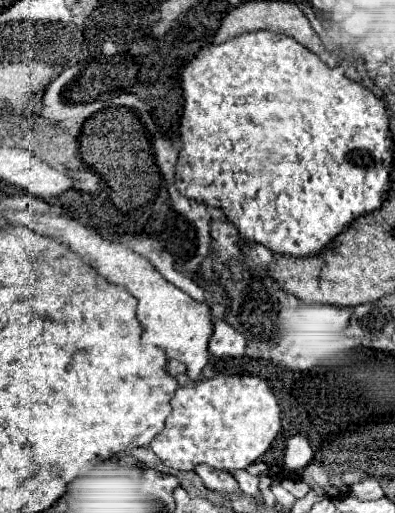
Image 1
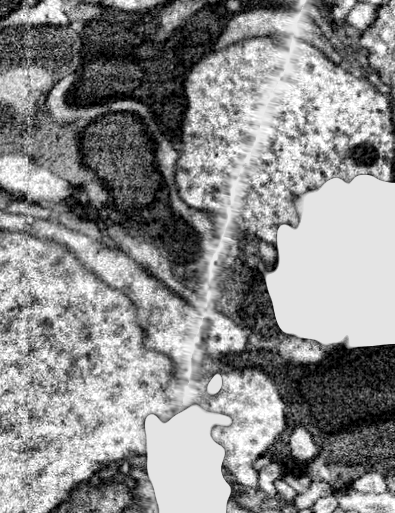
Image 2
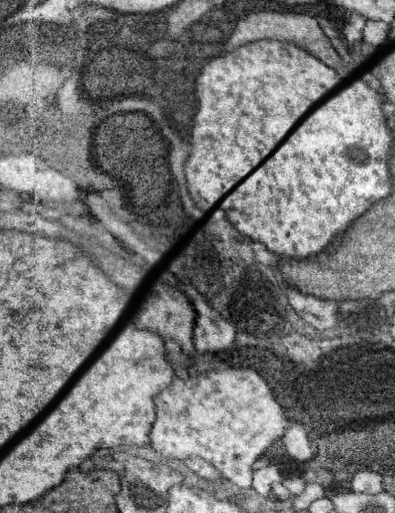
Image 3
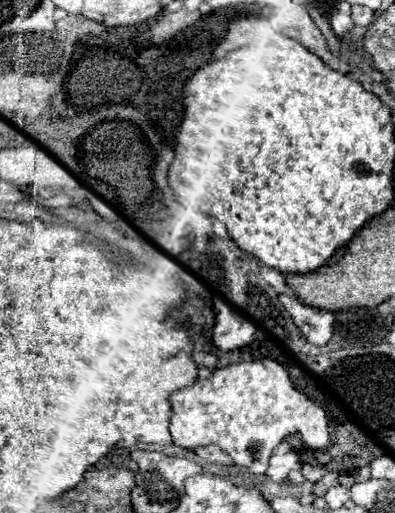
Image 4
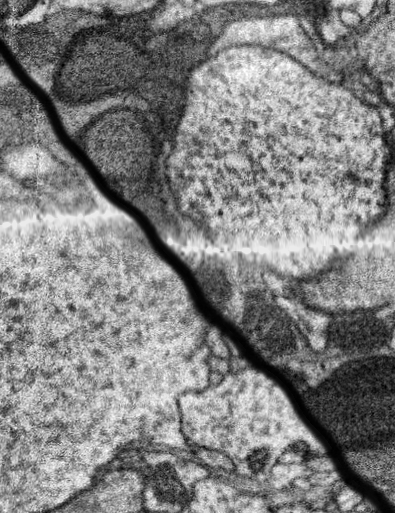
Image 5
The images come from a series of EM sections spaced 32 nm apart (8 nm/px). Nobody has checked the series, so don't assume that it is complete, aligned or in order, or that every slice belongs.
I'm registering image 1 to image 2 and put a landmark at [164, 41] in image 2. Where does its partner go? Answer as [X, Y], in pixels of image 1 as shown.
[165, 35]

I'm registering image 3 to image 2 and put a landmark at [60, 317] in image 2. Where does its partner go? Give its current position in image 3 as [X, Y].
[70, 321]

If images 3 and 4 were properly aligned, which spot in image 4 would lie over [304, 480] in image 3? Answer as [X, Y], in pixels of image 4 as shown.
[320, 467]

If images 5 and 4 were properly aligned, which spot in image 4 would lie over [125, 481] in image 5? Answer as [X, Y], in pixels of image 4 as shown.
[113, 481]

